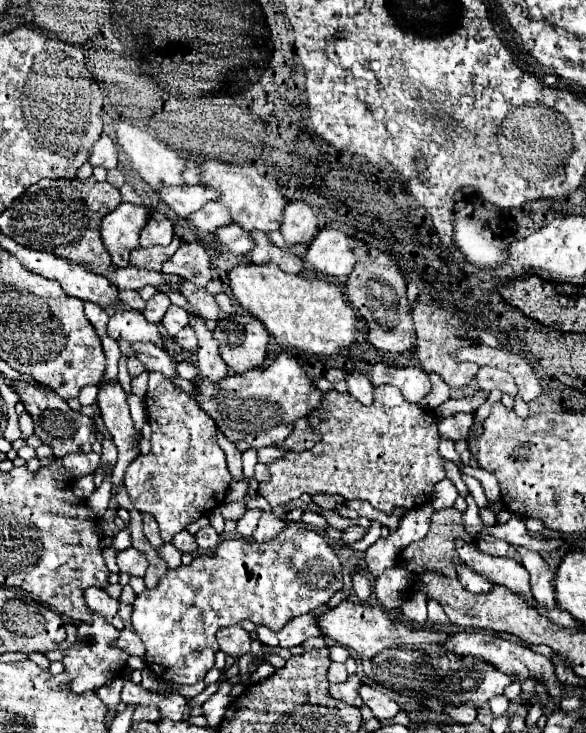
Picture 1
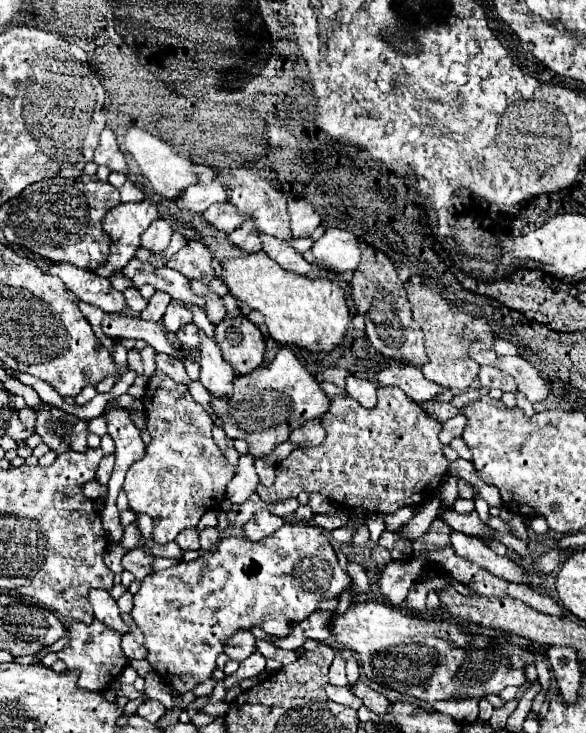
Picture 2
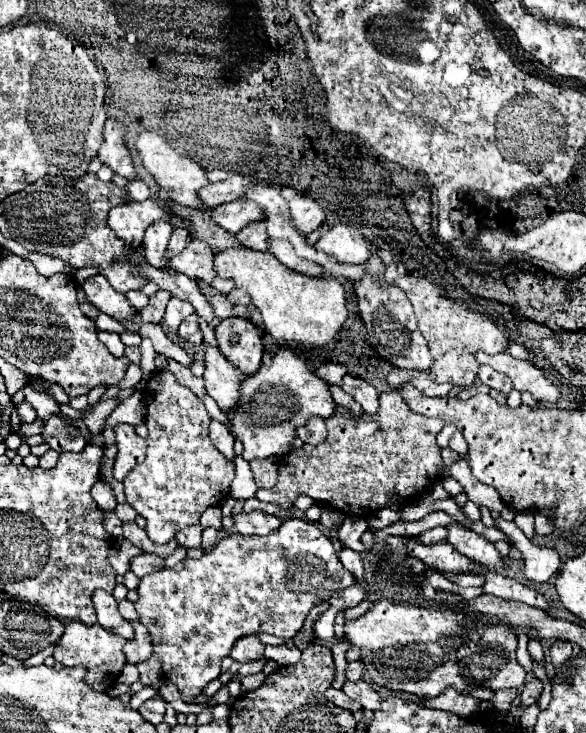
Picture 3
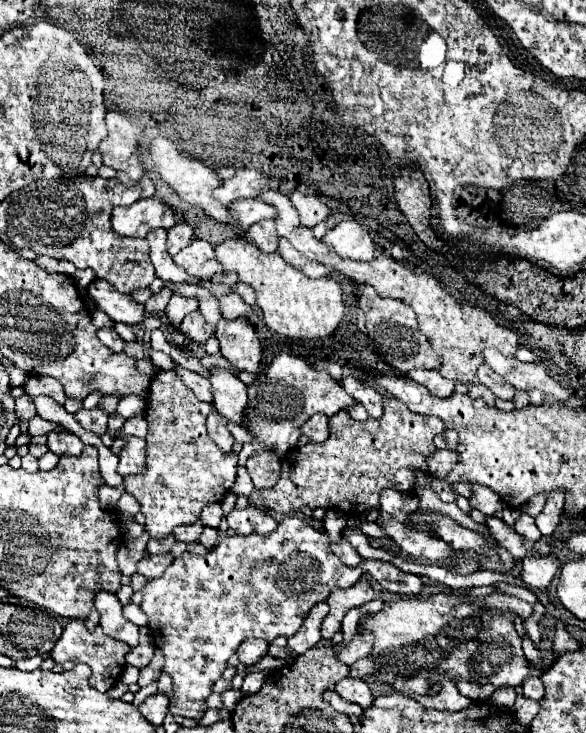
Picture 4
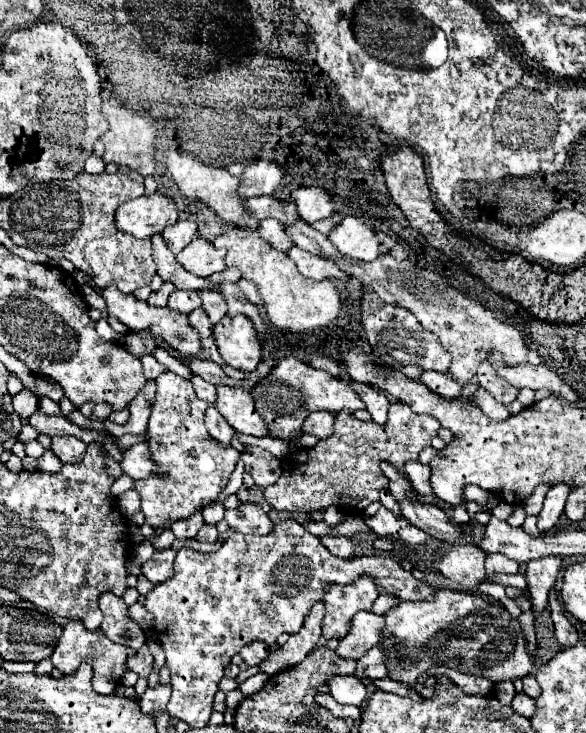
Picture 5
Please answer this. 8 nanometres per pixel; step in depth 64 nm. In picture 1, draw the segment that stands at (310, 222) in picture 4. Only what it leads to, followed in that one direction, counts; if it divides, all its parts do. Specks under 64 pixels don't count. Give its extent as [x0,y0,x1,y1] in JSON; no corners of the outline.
[280,202,318,244]

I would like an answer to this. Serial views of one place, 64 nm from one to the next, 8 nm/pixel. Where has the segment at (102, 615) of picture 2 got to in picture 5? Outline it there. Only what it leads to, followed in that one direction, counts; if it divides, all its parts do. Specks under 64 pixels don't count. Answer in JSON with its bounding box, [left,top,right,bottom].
[100,592,146,650]

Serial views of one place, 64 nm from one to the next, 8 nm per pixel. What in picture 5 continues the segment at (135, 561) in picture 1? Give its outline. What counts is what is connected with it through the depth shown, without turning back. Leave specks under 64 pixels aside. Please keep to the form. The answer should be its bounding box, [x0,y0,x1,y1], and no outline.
[142,550,176,584]

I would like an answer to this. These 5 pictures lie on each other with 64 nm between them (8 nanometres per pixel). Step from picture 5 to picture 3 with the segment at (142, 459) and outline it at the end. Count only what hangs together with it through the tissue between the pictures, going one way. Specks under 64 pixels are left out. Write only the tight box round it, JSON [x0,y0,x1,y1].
[114,424,146,480]

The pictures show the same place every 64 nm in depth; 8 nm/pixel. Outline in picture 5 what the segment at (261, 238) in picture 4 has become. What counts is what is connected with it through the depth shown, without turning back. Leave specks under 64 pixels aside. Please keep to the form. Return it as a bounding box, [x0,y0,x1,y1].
[258,218,294,252]

